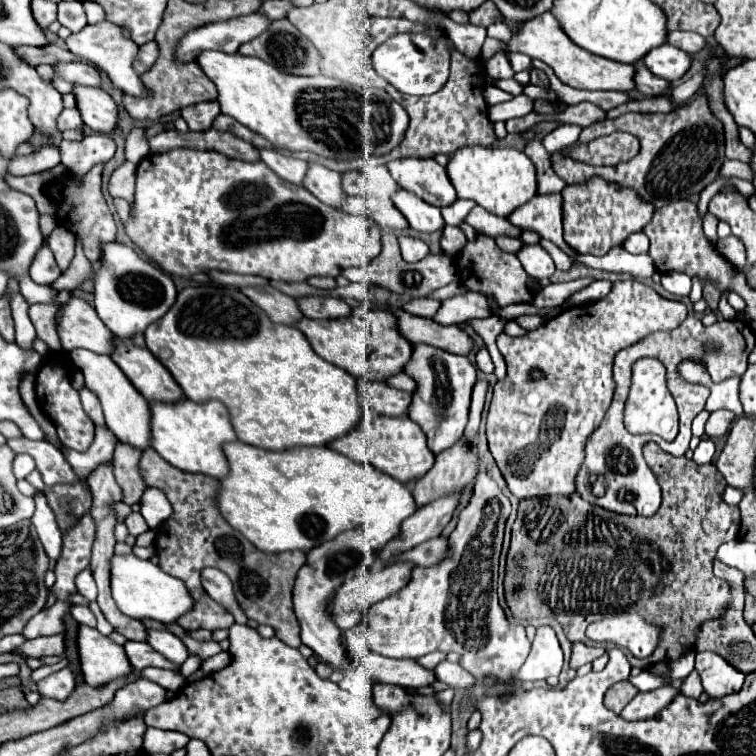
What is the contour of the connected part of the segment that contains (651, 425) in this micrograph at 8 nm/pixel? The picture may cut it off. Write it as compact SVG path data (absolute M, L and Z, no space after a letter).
M641 358L631 368L631 388L625 402L625 428L631 434L657 434L671 442L679 431L679 415L673 396L666 385L666 369L655 358Z

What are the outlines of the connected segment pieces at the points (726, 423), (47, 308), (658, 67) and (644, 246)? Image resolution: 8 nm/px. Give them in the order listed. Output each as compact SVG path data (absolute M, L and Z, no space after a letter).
M717 410L717 412L713 412L709 416L707 426L705 426L705 434L707 436L723 436L723 434L727 434L727 430L729 430L729 426L731 426L733 420L735 420L733 412L729 412L729 410Z
M31 304L29 308L29 318L37 330L37 338L41 338L51 350L59 352L61 342L53 324L55 314L57 314L57 306L51 306L51 304Z
M665 44L665 46L657 46L657 50L651 50L649 54L645 54L643 62L655 76L671 82L671 80L679 80L687 72L687 68L691 64L691 56L685 54L683 50L677 50L671 44Z
M639 232L639 234L631 234L627 238L627 242L623 244L623 248L629 252L629 254L647 254L649 252L649 238Z

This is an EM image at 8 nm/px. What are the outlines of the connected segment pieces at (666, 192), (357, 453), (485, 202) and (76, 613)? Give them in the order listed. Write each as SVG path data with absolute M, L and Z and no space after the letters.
M697 96L689 106L681 106L671 110L669 114L623 114L615 120L605 118L603 122L595 122L583 128L577 144L587 144L599 136L611 132L631 132L641 140L641 152L623 164L616 166L589 166L573 160L565 152L555 152L551 156L551 166L559 178L567 184L587 182L591 176L599 176L605 182L619 184L621 188L631 188L649 200L655 208L669 204L671 200L681 200L699 194L705 186L709 186L721 170L725 156L723 142L723 124L711 114L707 106L707 98Z
M365 416L353 432L341 436L339 440L329 442L327 446L331 450L337 450L337 452L357 460L357 462L367 462L373 468L381 470L383 474L389 474L391 478L395 478L403 484L425 476L435 462L431 450L427 448L425 434L421 432L421 428L415 422L411 422L405 416L401 416L401 418Z
M465 146L451 154L447 174L457 190L457 198L469 198L497 216L509 216L513 210L531 200L537 192L535 166L519 150L499 146Z
M71 606L71 616L79 624L85 624L85 626L91 626L91 628L95 628L95 624L97 624L97 620L95 620L93 612L89 610L89 606Z

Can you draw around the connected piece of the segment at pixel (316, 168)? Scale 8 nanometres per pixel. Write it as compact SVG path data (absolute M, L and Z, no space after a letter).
M309 164L303 184L315 198L329 206L337 206L343 202L345 192L341 190L341 174L325 168L323 164Z

